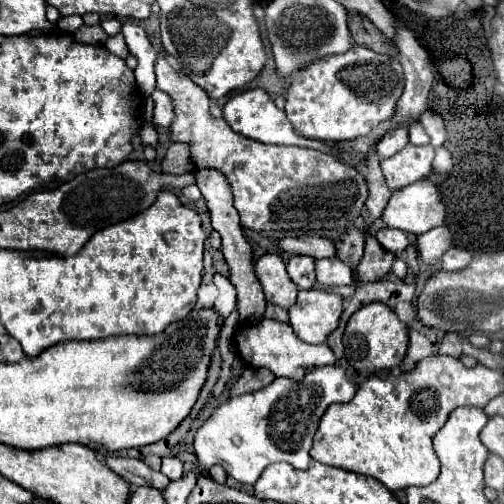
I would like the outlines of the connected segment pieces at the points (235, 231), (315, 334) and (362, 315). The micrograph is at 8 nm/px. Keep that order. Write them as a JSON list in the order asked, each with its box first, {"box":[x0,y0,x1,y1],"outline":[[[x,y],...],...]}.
[{"box":[195,168,265,322],"outline":[[[197,168],[195,172],[195,184],[199,186],[207,210],[211,214],[211,224],[213,228],[221,234],[221,252],[231,268],[231,276],[229,280],[233,282],[233,286],[237,288],[237,310],[239,310],[239,320],[247,322],[247,320],[259,320],[263,318],[263,308],[265,308],[265,296],[261,290],[261,284],[257,282],[255,274],[253,274],[253,262],[251,262],[251,246],[247,244],[243,232],[241,232],[241,224],[239,224],[239,214],[233,208],[233,198],[231,198],[231,190],[229,190],[229,182],[227,178],[217,170],[217,168]]]},{"box":[289,290,341,344],"outline":[[[301,290],[297,302],[289,308],[289,324],[293,332],[307,344],[321,344],[337,328],[341,316],[341,296]]]},{"box":[343,302,407,374],"outline":[[[371,302],[359,308],[347,322],[345,334],[343,334],[343,346],[345,356],[349,364],[359,374],[375,374],[381,370],[391,370],[401,364],[405,350],[407,350],[407,326],[397,318],[397,314],[383,302]]]}]

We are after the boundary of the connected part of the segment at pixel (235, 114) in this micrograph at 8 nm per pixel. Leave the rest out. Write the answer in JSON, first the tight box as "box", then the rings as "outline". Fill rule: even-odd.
{"box":[223,88,319,148],"outline":[[[255,88],[255,90],[245,90],[245,92],[239,92],[235,96],[231,96],[227,100],[227,104],[223,106],[223,116],[227,120],[227,124],[241,136],[245,138],[251,138],[251,140],[257,140],[257,142],[265,142],[265,144],[279,144],[279,146],[285,146],[285,144],[295,144],[295,146],[309,146],[309,148],[317,148],[319,142],[315,140],[307,140],[303,136],[299,136],[293,126],[289,124],[287,116],[283,110],[279,110],[271,96],[261,90],[261,88]]]}

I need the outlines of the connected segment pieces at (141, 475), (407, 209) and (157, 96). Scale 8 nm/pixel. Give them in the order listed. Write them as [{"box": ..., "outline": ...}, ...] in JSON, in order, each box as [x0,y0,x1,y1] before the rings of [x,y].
[{"box":[107,456,169,488],"outline":[[[107,456],[107,466],[125,478],[131,486],[153,486],[153,488],[165,488],[169,484],[169,478],[161,472],[151,470],[143,460],[137,458],[123,458],[123,456]]]},{"box":[383,178,445,234],"outline":[[[425,178],[393,192],[387,208],[383,210],[383,222],[389,228],[413,234],[423,234],[443,226],[445,206],[437,186]]]},{"box":[151,90,173,130],"outline":[[[155,90],[151,94],[153,98],[153,118],[151,118],[151,124],[155,128],[163,128],[163,130],[169,130],[173,126],[173,100],[169,100],[169,94],[161,92],[161,90]]]}]

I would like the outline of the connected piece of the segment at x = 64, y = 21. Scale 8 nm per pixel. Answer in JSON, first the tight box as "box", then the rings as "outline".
{"box":[57,16,83,34],"outline":[[[61,16],[57,20],[57,28],[61,32],[69,32],[69,34],[73,34],[81,24],[83,24],[83,20],[79,16]]]}

